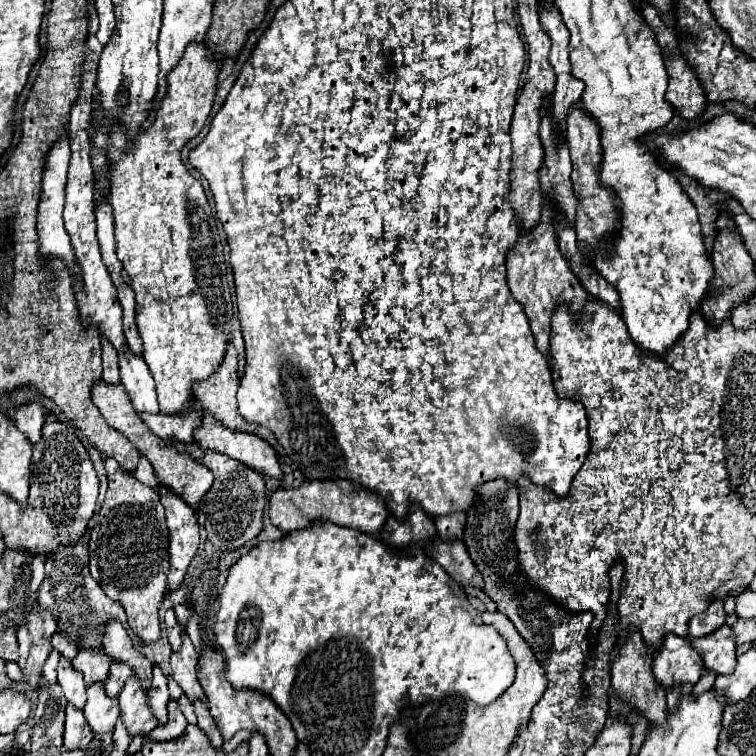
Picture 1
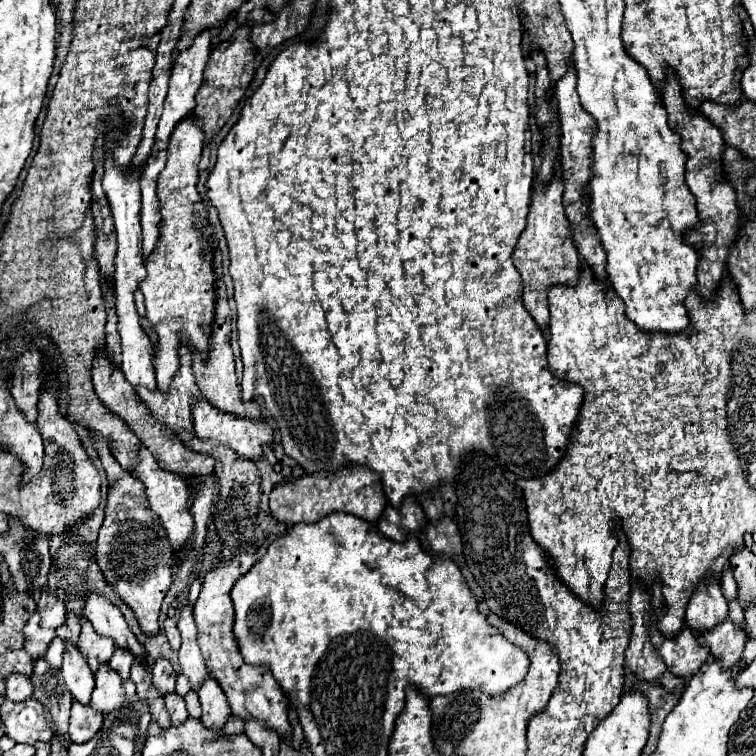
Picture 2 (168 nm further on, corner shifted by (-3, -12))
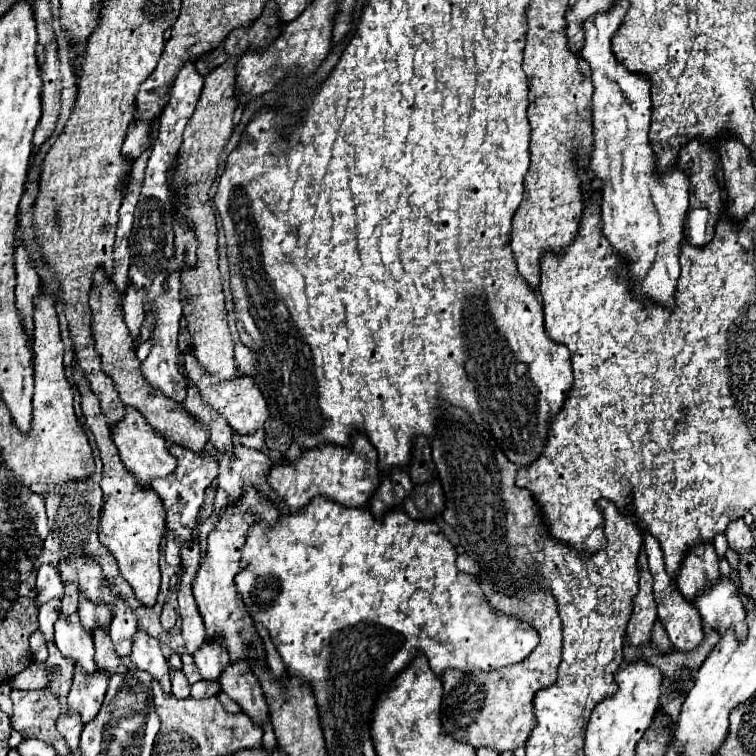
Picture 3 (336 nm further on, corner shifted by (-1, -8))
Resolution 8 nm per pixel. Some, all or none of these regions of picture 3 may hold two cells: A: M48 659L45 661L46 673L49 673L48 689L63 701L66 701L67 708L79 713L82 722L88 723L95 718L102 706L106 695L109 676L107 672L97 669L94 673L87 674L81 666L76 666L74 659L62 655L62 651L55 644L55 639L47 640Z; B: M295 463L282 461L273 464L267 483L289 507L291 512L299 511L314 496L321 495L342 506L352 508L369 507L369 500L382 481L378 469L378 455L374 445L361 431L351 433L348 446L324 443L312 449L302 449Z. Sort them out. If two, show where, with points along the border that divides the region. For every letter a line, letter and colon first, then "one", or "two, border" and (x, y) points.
A: two, border (76, 666), (71, 683), (65, 700)
B: one

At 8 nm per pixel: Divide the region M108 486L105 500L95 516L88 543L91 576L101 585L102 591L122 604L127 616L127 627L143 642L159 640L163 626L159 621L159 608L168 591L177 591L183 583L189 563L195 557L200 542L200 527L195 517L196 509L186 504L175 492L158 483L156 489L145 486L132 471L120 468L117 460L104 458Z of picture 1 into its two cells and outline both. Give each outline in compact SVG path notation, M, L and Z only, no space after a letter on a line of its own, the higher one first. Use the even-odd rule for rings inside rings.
M104 458L108 486L105 500L95 516L88 543L89 568L91 576L101 585L102 591L122 604L127 616L127 627L137 634L143 642L150 644L159 640L163 626L159 621L159 608L167 589L167 573L170 569L169 535L165 518L165 509L161 504L156 489L145 486L134 476L132 471L120 468L117 460Z
M160 482L156 491L165 509L169 535L170 569L167 573L167 589L177 591L183 583L189 563L197 553L200 527L195 517L196 509Z

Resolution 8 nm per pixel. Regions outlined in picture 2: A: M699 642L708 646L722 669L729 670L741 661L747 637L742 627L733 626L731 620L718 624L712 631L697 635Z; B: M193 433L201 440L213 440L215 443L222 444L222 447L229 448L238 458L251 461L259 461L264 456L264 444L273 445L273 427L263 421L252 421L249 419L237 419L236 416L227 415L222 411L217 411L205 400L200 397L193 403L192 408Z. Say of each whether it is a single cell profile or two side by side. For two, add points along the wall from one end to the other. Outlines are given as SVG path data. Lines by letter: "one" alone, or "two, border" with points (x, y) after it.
A: one
B: one

